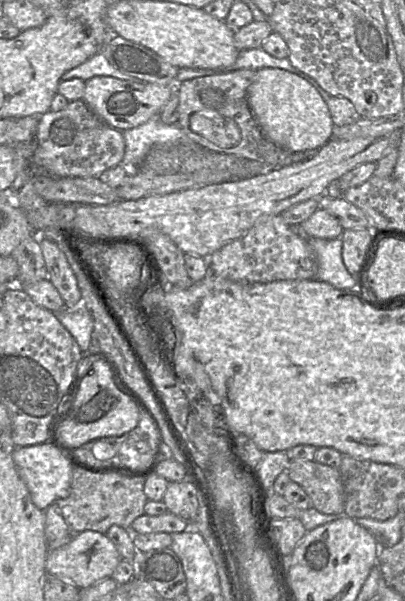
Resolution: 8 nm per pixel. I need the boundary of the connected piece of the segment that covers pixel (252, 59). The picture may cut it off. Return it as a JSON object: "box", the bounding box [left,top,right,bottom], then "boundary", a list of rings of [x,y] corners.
{"box":[232,47,331,102],"boundary":[[[261,47],[240,50],[236,61],[232,66],[232,69],[251,69],[253,71],[261,68],[279,68],[295,73],[308,81],[318,91],[325,102],[331,96],[325,90],[323,90],[313,78],[294,67],[290,63],[288,57],[273,57]]]}

